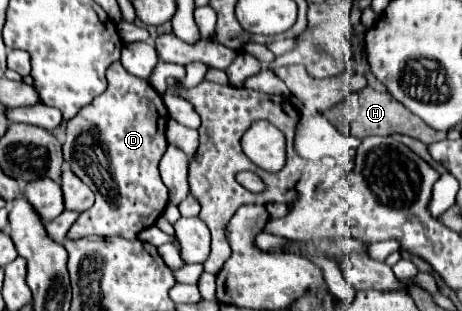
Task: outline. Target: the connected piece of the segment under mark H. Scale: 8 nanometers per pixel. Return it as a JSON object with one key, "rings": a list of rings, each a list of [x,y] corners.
{"rings":[[[366,86],[354,94],[350,94],[344,100],[344,120],[348,124],[348,130],[352,136],[356,138],[366,138],[366,136],[390,136],[390,134],[406,134],[410,138],[416,138],[424,144],[432,144],[444,138],[444,134],[438,134],[436,130],[432,130],[426,122],[422,122],[420,118],[416,118],[410,110],[406,110],[404,106],[400,106],[400,102],[396,102],[390,94],[386,92],[376,92],[374,88]]]}

